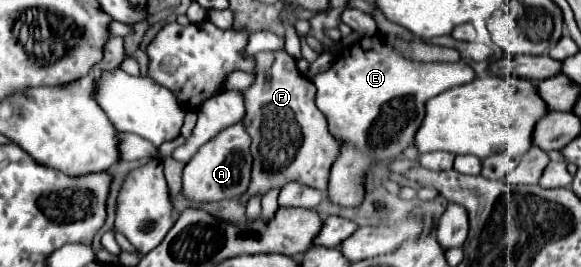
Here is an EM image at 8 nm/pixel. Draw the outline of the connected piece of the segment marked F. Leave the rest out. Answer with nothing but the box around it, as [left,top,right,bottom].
[240,49,340,203]

